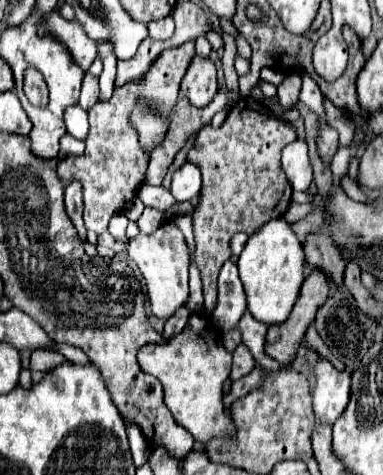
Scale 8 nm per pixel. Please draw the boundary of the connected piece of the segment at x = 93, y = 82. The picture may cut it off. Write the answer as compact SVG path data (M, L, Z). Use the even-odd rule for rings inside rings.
M85 75L83 79L83 87L81 87L81 97L79 97L79 105L89 111L91 105L95 105L95 99L99 99L99 85L97 79L91 75Z

